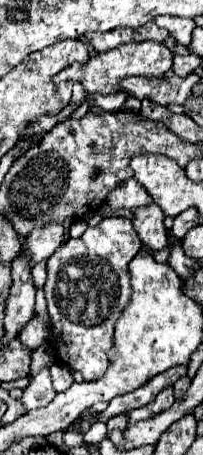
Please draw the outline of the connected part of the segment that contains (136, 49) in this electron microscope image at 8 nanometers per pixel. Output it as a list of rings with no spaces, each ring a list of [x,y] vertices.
[[[136,42],[136,44],[120,44],[118,48],[108,50],[106,54],[96,54],[86,64],[72,64],[66,70],[54,76],[54,84],[72,80],[80,82],[86,94],[116,94],[118,84],[128,76],[144,76],[144,78],[162,78],[172,68],[172,52],[160,42]]]

